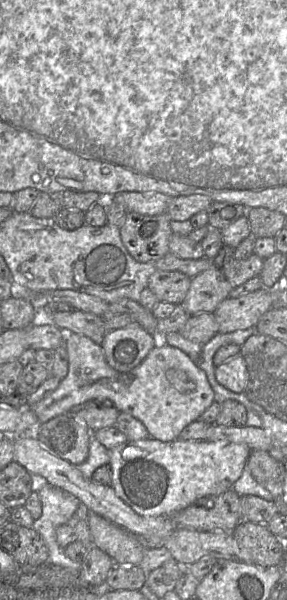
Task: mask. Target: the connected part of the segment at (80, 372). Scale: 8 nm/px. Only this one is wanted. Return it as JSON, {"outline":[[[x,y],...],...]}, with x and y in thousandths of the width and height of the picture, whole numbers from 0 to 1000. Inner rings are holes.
{"outline":[[[230,555],[223,578],[237,593],[233,625],[171,660],[108,678],[143,705],[240,688],[296,670],[366,672],[495,703],[523,730],[596,737],[749,668],[714,620],[645,587],[568,568],[551,568],[495,603],[446,620],[383,612],[352,575],[293,558]]]}

